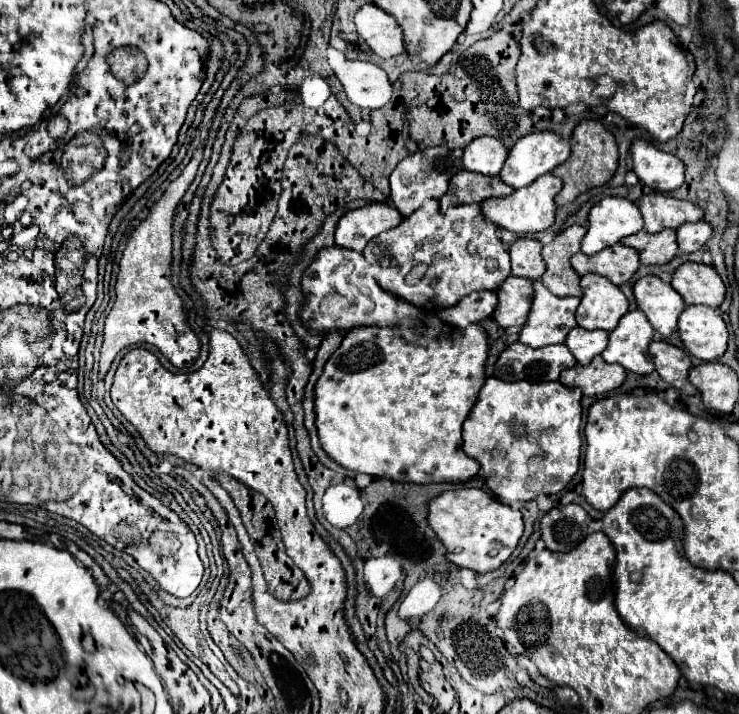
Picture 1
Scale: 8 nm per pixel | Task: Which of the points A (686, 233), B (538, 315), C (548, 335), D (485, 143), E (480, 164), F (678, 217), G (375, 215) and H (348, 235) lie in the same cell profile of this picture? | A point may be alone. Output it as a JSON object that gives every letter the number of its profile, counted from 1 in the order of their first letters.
{"A":1,"B":2,"C":2,"D":3,"E":3,"F":4,"G":5,"H":5}

